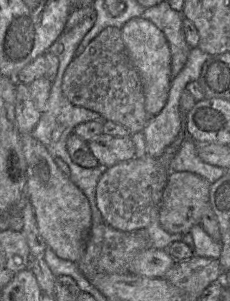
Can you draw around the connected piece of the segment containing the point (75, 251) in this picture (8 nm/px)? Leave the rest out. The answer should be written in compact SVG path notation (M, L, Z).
M21 134L26 161L25 198L31 204L38 231L47 246L61 259L78 263L84 254L92 226L89 202L78 187L57 167L46 147L32 134Z

